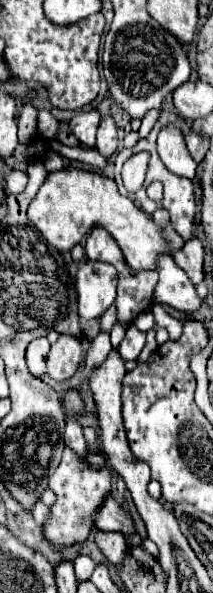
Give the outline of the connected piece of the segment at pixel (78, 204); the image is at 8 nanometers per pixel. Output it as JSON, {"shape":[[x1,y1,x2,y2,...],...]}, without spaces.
{"shape":[[63,169,47,175,37,197,27,209,27,217,43,233,49,245,59,251,69,251,83,239,85,233,93,231,95,227,101,227,113,235,125,255,127,265,135,271,155,269,159,253,169,253,185,243,171,229,171,225,161,231,153,223,153,219,149,219,149,215,145,215,139,207,135,207,131,199,119,193,117,183,113,179,83,169]]}

